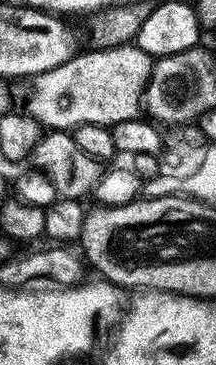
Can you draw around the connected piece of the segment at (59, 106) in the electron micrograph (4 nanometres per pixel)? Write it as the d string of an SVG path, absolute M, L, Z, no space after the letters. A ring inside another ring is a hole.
M134 45L104 46L99 50L76 53L57 69L34 76L35 88L25 107L26 114L47 129L74 129L82 123L110 125L140 118L152 56Z

